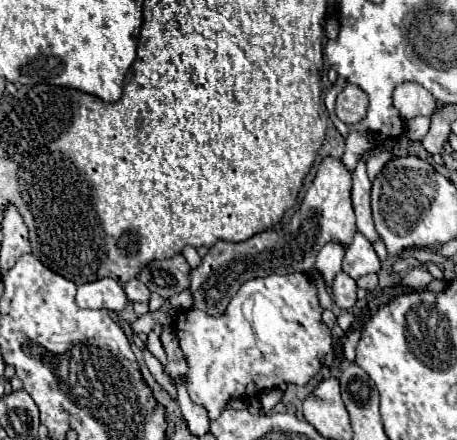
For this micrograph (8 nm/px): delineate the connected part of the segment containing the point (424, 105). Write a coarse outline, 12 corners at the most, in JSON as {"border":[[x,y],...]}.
{"border":[[401,83],[393,103],[405,121],[431,115],[435,97],[419,83]]}

